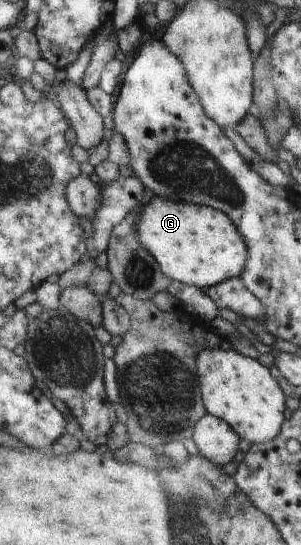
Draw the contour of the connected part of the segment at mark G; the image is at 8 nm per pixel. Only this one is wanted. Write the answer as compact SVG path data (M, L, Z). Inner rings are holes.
M154 195L142 210L138 234L170 278L201 289L241 277L250 260L247 240L235 220L214 207Z

